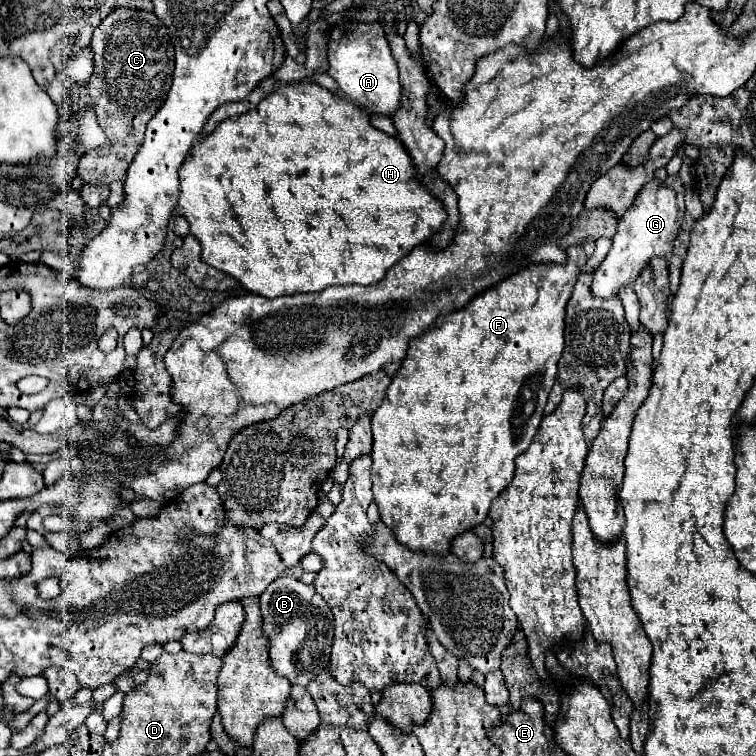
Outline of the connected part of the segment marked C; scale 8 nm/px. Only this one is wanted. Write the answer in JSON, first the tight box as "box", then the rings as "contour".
{"box":[69,8,175,184],"contour":[[[117,8],[95,28],[93,38],[91,38],[91,50],[93,50],[93,74],[85,84],[81,82],[73,84],[69,88],[69,96],[77,106],[83,106],[85,102],[85,106],[91,106],[95,110],[99,126],[103,128],[109,142],[105,146],[93,148],[87,154],[83,154],[83,160],[79,162],[79,176],[85,182],[95,182],[95,184],[101,184],[101,182],[111,184],[115,180],[125,182],[127,178],[125,170],[135,156],[135,148],[139,148],[143,142],[147,122],[159,110],[159,106],[163,106],[165,96],[171,88],[171,74],[175,68],[173,46],[171,46],[167,28],[161,24],[161,20],[153,12]]]}

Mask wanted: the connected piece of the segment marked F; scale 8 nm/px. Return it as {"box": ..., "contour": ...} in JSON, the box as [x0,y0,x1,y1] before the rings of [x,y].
{"box":[371,246,587,558],"contour":[[[571,246],[567,250],[567,264],[559,266],[559,264],[539,264],[539,266],[531,266],[503,282],[499,282],[497,286],[481,292],[479,296],[475,296],[465,308],[455,310],[447,316],[439,316],[435,320],[435,324],[423,332],[421,336],[413,338],[409,342],[409,350],[407,356],[399,368],[399,372],[393,376],[393,382],[389,384],[385,398],[381,402],[381,406],[375,410],[375,414],[371,416],[371,429],[373,436],[373,444],[371,450],[371,458],[373,465],[371,468],[371,476],[373,476],[373,494],[375,494],[375,504],[379,508],[381,514],[381,522],[395,534],[397,542],[407,546],[413,552],[421,552],[427,556],[441,556],[445,558],[451,552],[451,542],[455,536],[473,530],[475,526],[479,526],[491,508],[491,502],[495,500],[495,496],[499,496],[501,490],[505,490],[509,486],[509,482],[513,480],[513,472],[515,472],[515,458],[527,450],[527,446],[531,444],[541,418],[543,418],[543,408],[545,402],[549,398],[549,392],[553,388],[555,382],[555,374],[557,374],[557,362],[561,358],[563,352],[563,330],[565,330],[565,304],[573,292],[573,286],[577,282],[577,276],[581,272],[581,266],[585,264],[587,256],[583,252],[583,246]]]}

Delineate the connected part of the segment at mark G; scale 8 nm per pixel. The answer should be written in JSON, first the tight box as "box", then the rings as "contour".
{"box":[591,176,685,298],"contour":[[[667,176],[667,180],[663,182],[651,180],[647,186],[643,186],[631,208],[619,218],[611,250],[593,272],[591,292],[597,298],[617,296],[617,292],[623,286],[635,282],[635,278],[643,272],[643,268],[647,266],[647,262],[651,262],[651,258],[655,256],[671,258],[673,240],[679,234],[683,214],[685,214],[685,200],[683,200],[683,182],[679,176]]]}

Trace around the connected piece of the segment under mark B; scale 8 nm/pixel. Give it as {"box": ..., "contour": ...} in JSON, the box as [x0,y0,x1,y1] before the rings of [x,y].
{"box":[261,576,335,686],"contour":[[[289,576],[277,578],[261,594],[261,614],[263,636],[269,642],[269,660],[279,676],[287,678],[291,684],[307,686],[311,678],[317,678],[317,674],[329,666],[335,620],[331,608],[313,586]]]}

